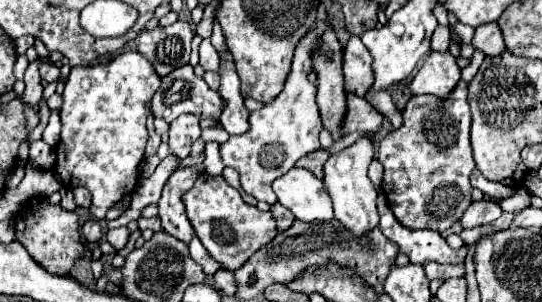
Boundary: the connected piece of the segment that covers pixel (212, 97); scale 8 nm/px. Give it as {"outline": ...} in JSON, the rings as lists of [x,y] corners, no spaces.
{"outline":[[[183,65],[183,67],[175,69],[173,73],[169,73],[167,77],[161,79],[161,87],[153,95],[151,109],[153,109],[153,115],[155,117],[161,117],[167,123],[171,123],[179,115],[183,115],[183,113],[197,115],[199,119],[205,119],[205,117],[219,119],[219,115],[223,111],[223,105],[219,105],[219,91],[213,91],[201,77],[197,77],[193,73],[193,67],[191,65]]]}

